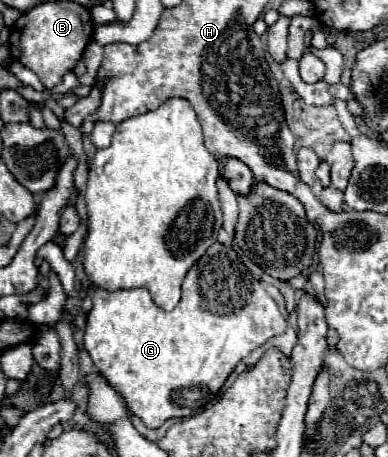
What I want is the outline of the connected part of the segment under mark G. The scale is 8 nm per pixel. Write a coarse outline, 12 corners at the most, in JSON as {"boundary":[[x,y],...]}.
{"boundary":[[214,242],[160,310],[94,290],[84,348],[148,428],[288,322]]}

